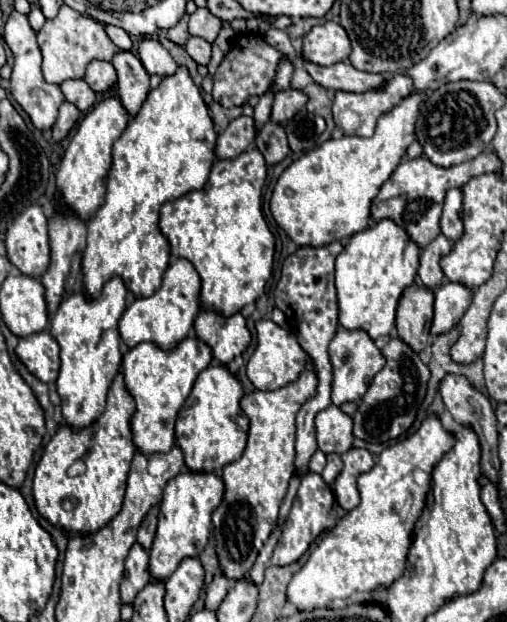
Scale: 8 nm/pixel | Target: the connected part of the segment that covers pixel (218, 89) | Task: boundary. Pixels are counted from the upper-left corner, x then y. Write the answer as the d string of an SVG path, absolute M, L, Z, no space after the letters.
M243 33L235 37L229 53L225 55L225 59L221 61L221 65L213 75L213 99L223 107L235 107L235 105L243 105L251 95L267 93L273 85L281 61L283 61L283 53L271 47L265 39L253 33Z

